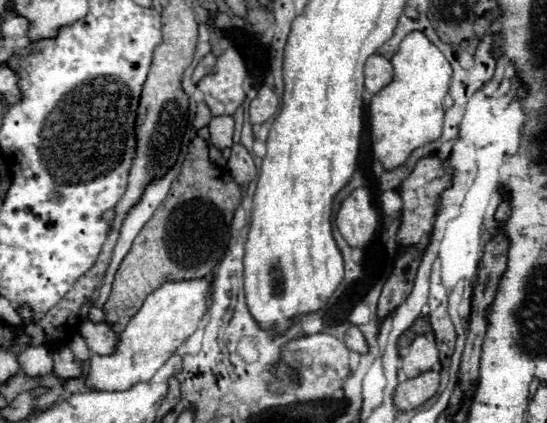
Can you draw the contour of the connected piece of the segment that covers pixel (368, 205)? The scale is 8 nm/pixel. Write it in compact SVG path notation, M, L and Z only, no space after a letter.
M366 187L354 189L336 213L336 227L350 247L364 249L378 229L380 215L372 205L372 197Z

